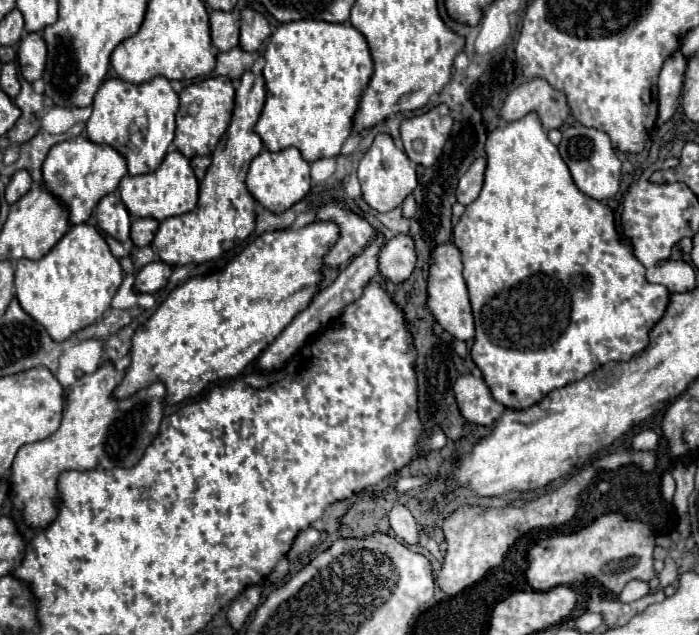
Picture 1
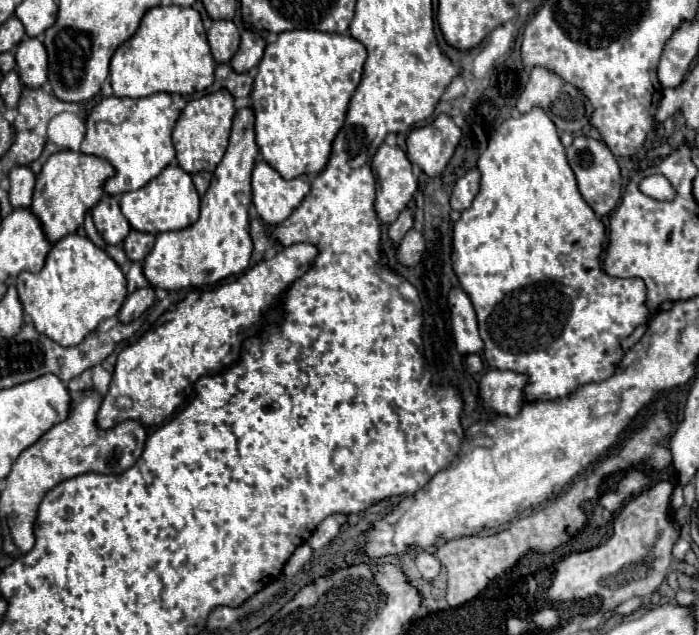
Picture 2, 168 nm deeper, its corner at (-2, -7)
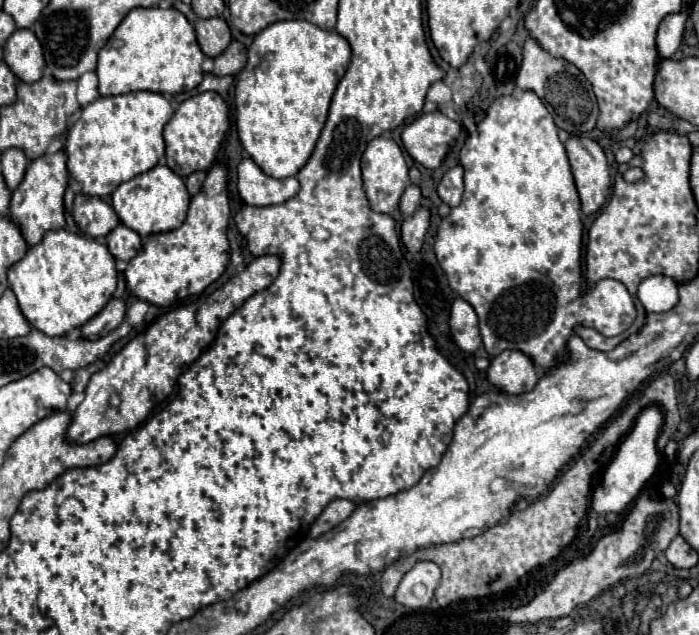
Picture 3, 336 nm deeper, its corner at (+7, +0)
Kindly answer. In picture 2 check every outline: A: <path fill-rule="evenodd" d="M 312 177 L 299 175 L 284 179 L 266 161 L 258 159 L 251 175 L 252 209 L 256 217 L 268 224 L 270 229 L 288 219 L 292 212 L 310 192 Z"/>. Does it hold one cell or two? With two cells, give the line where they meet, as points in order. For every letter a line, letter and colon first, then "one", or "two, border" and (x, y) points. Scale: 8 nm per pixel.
A: one

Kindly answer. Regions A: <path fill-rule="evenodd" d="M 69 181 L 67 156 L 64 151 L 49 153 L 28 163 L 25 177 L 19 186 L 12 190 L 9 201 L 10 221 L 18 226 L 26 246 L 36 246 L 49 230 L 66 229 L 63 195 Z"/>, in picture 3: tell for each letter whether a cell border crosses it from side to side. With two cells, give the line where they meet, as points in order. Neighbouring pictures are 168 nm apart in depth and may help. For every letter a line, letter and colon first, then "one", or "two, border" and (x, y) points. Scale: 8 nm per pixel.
A: one

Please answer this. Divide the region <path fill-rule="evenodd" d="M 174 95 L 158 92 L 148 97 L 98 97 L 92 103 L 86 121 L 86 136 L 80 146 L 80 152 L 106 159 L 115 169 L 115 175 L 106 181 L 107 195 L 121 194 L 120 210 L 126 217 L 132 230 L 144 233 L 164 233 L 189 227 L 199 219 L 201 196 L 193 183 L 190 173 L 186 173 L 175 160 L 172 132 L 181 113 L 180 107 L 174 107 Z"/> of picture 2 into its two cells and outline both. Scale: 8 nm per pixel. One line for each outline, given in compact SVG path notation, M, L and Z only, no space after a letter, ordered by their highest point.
M158 92L148 97L98 97L92 103L86 121L86 136L80 152L106 159L115 169L115 175L106 181L107 195L129 193L148 185L166 166L176 163L172 132L181 113L174 107L174 95Z
M177 163L166 166L158 177L145 187L121 195L120 210L132 230L153 233L155 236L157 233L185 229L199 219L201 196L190 173L186 173Z

